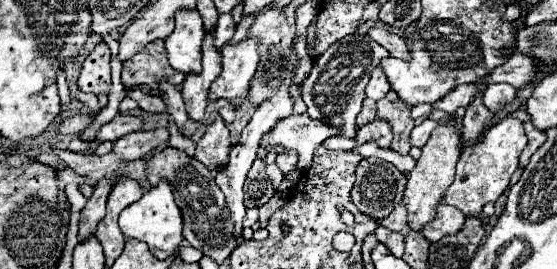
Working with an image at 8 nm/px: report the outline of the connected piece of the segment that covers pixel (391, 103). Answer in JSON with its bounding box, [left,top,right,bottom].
[376,90,416,154]

